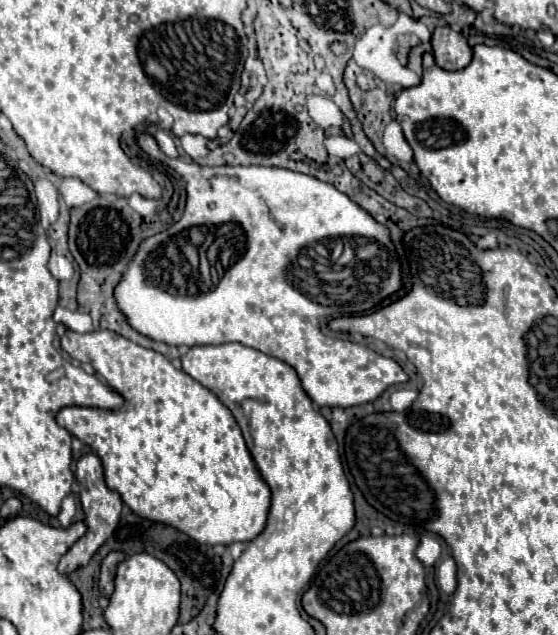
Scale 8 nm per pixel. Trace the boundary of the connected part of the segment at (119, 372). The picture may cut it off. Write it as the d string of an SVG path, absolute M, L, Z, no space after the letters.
M67 331L61 337L61 347L79 363L84 363L83 357L87 357L97 374L125 399L125 405L117 411L65 407L57 413L57 423L99 455L107 487L117 491L135 515L171 525L203 545L245 543L263 531L271 491L259 477L231 411L209 389L175 369L161 353L145 349L113 331L93 331L85 335Z

